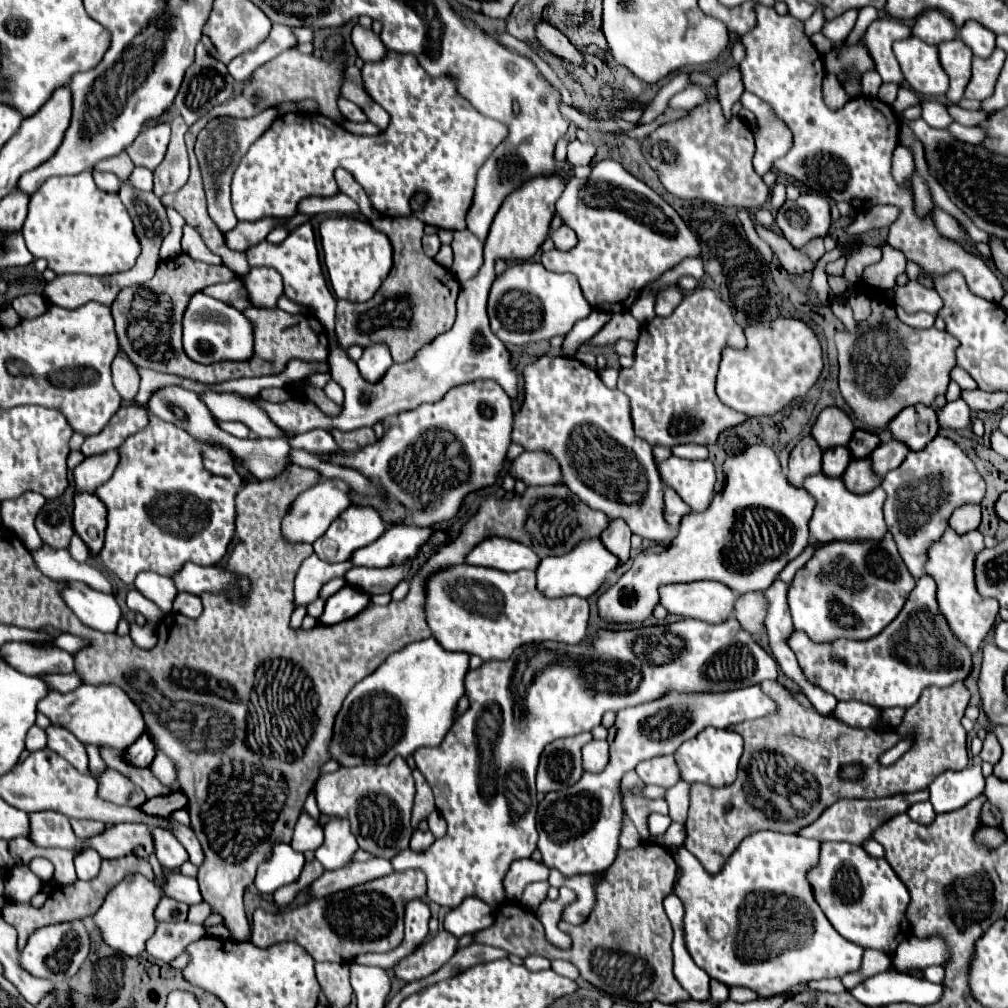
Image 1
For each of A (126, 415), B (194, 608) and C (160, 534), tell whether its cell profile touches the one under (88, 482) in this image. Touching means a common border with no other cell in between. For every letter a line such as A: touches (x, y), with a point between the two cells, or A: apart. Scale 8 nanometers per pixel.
A: touches (102, 452)
B: apart
C: touches (112, 472)

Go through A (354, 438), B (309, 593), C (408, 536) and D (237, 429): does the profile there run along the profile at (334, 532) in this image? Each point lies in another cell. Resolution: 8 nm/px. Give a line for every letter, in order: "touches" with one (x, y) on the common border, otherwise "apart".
A: apart
B: touches (329, 562)
C: touches (368, 544)
D: apart

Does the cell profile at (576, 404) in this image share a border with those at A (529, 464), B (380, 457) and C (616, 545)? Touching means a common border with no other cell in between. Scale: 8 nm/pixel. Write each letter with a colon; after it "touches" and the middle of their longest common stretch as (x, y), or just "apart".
A: touches (552, 457)
B: touches (511, 429)
C: touches (624, 523)

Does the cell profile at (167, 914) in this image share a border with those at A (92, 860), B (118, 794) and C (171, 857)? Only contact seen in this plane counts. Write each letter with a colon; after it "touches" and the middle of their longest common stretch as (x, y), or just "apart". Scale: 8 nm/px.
A: apart
B: apart
C: apart

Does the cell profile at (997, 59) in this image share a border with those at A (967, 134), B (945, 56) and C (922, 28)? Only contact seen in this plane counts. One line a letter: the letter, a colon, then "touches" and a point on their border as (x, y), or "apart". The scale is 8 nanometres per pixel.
A: apart
B: touches (970, 76)
C: apart

